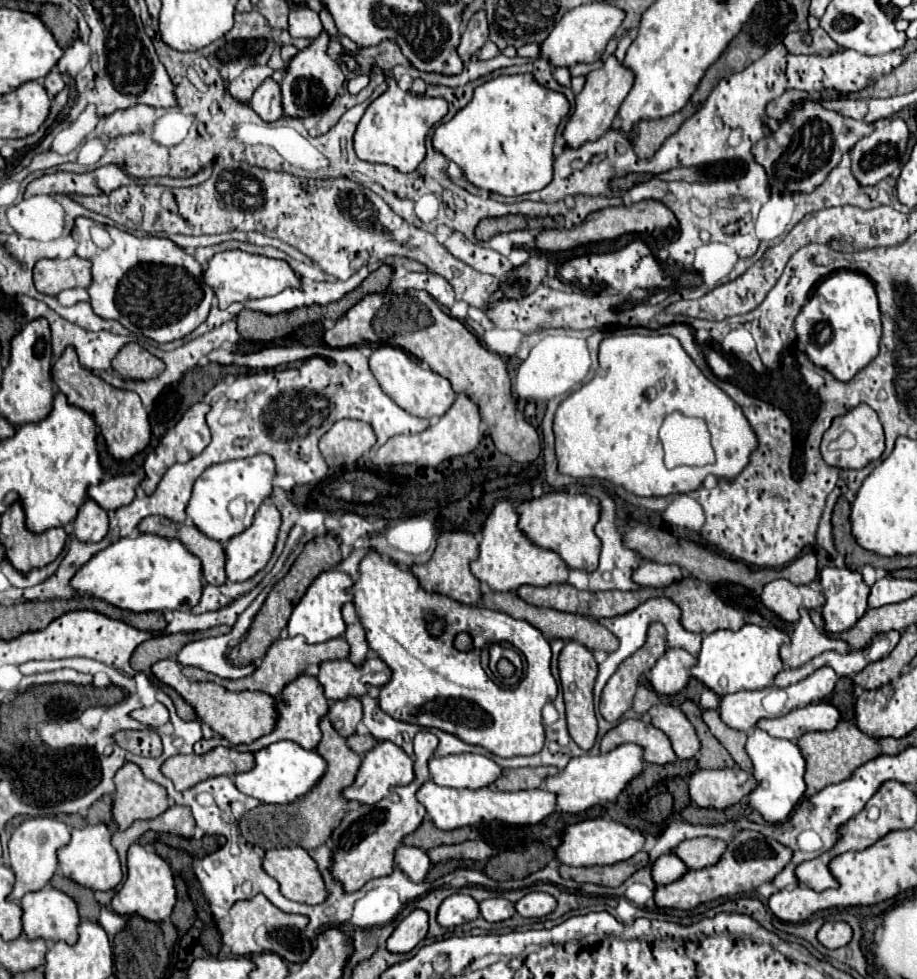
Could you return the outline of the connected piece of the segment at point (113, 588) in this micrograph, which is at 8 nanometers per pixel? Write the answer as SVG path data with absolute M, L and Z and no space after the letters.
M138 535L138 537L124 537L116 543L108 545L102 553L96 553L86 565L78 569L78 573L70 579L70 587L86 593L90 597L98 597L106 603L112 603L120 609L128 611L190 611L202 595L202 565L200 559L194 557L180 541L176 539L164 539L158 535Z

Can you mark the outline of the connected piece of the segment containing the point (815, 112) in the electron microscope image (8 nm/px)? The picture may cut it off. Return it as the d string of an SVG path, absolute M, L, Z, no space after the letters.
M804 101L800 103L794 113L780 123L778 131L770 131L756 147L754 155L756 161L766 169L768 181L772 189L778 191L790 191L790 193L812 193L816 187L820 187L826 179L826 175L840 163L840 157L850 151L862 137L866 137L874 129L874 123L866 121L856 121L856 119L846 119L834 111L824 109L820 103L814 101Z

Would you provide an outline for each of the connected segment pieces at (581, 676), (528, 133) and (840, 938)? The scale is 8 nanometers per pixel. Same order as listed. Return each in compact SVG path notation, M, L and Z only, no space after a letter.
M566 641L564 649L560 651L560 657L558 657L558 669L560 669L562 691L564 691L564 703L566 703L568 733L578 747L588 751L594 745L596 733L598 733L596 715L594 715L594 701L592 701L592 687L594 687L594 679L598 673L598 665L596 665L592 653L584 645L580 645L576 641Z
M530 73L502 75L476 87L472 101L464 109L460 109L450 121L436 127L432 137L434 149L446 155L450 161L458 163L468 181L480 189L500 193L506 197L540 191L552 181L554 135L560 121L568 115L568 111L570 103L566 95L542 87Z
M836 921L836 923L826 923L822 925L822 929L818 931L818 941L828 947L828 949L838 949L848 945L852 939L852 927L844 921Z

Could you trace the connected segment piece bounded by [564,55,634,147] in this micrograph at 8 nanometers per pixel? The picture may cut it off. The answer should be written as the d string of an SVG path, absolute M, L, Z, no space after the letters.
M610 55L600 69L590 71L586 77L584 89L580 91L580 95L576 95L576 109L566 123L566 129L564 129L566 143L570 147L580 147L586 141L600 139L612 127L612 121L622 101L626 99L628 91L632 89L632 83L634 83L634 73L628 67L624 67L614 55Z

